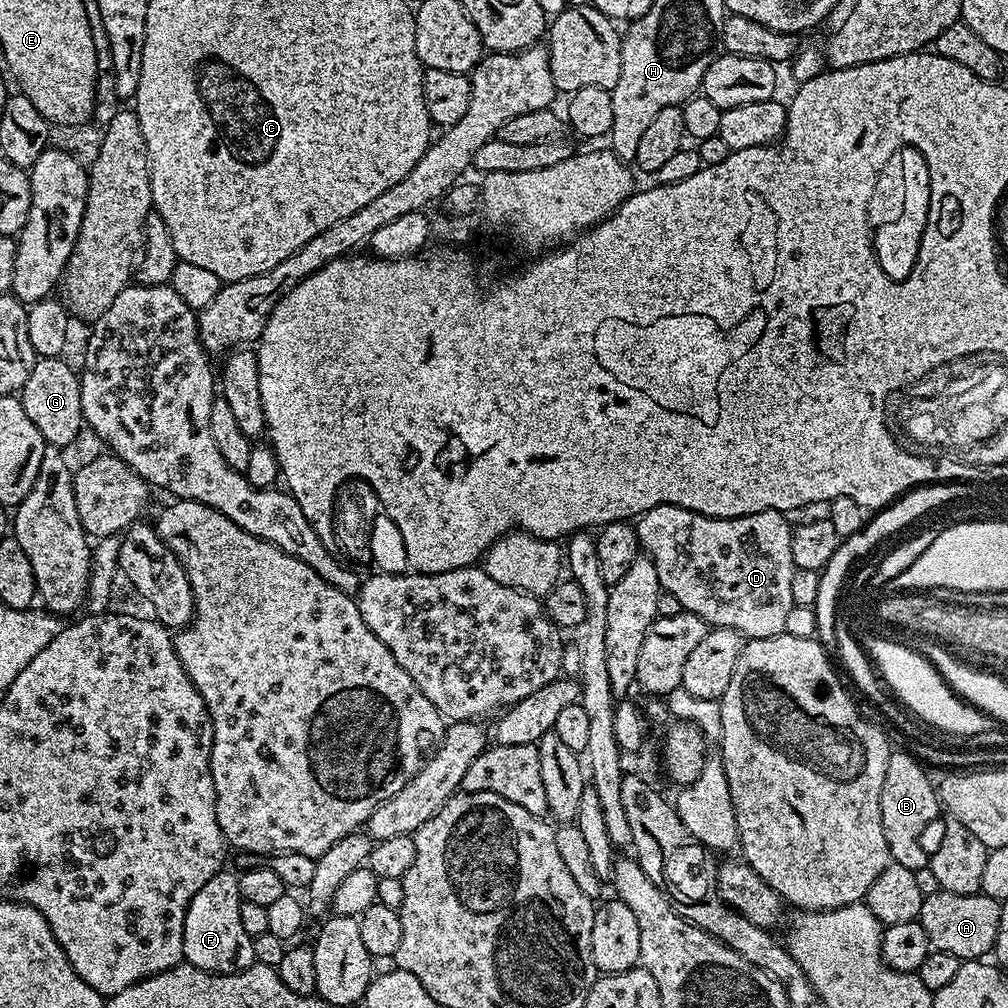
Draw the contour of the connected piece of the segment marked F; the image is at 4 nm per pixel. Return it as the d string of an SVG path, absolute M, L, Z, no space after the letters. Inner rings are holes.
M221 870L204 883L202 890L190 898L182 930L184 960L198 970L217 972L219 976L238 974L256 963L252 936L242 926L240 877L234 871Z

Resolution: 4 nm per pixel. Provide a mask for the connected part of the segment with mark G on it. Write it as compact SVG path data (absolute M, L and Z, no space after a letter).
M42 356L37 359L36 365L30 370L30 378L26 378L19 390L18 399L30 422L38 426L38 434L42 434L45 445L71 449L80 431L85 431L80 378L77 369L72 369L60 356Z

